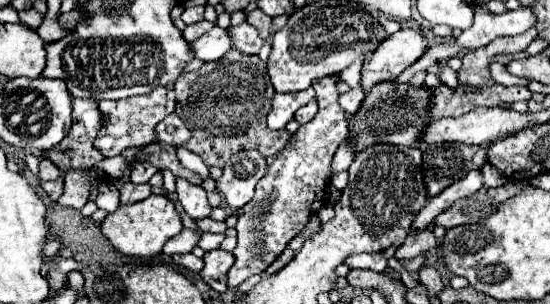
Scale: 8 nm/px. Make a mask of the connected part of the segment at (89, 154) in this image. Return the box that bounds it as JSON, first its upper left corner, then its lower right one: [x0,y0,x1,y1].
[44,100,104,174]

